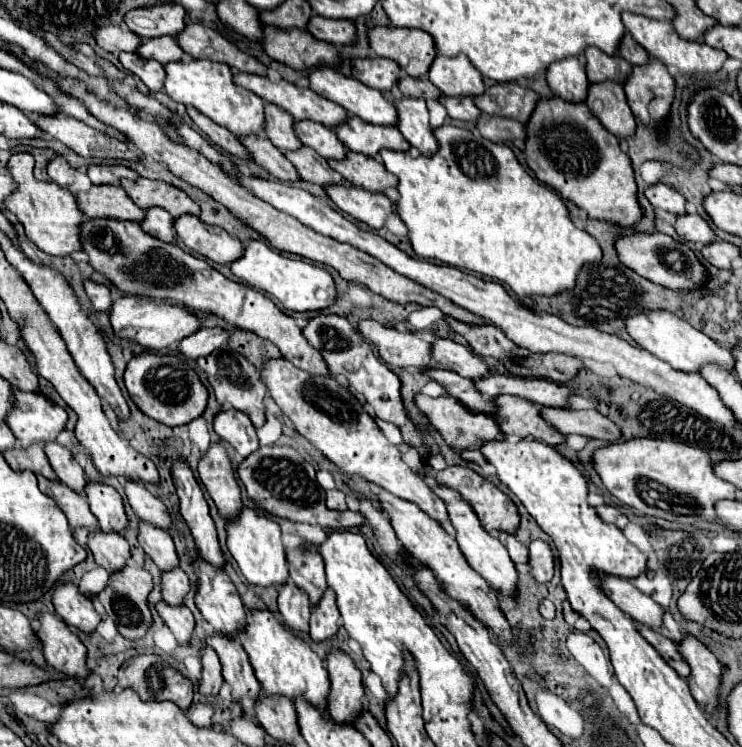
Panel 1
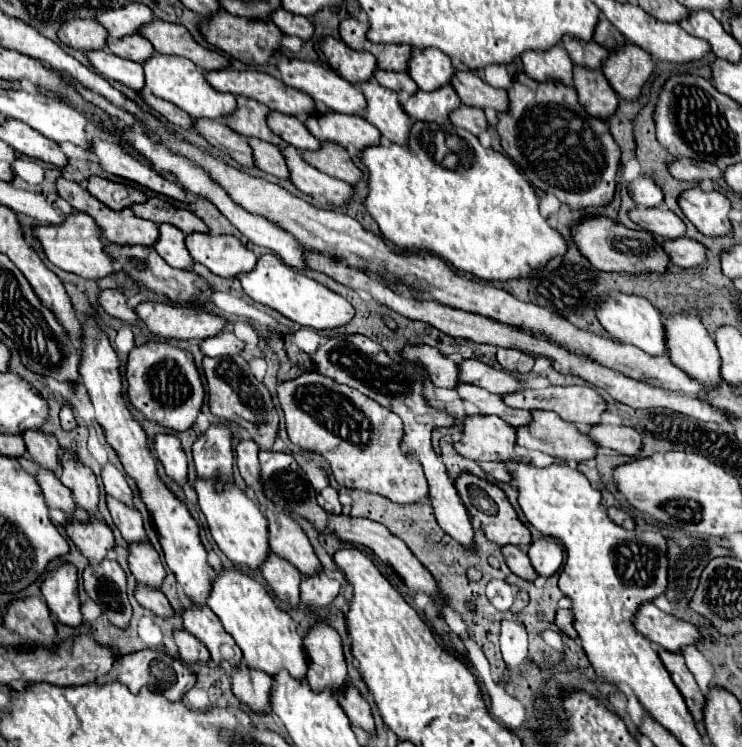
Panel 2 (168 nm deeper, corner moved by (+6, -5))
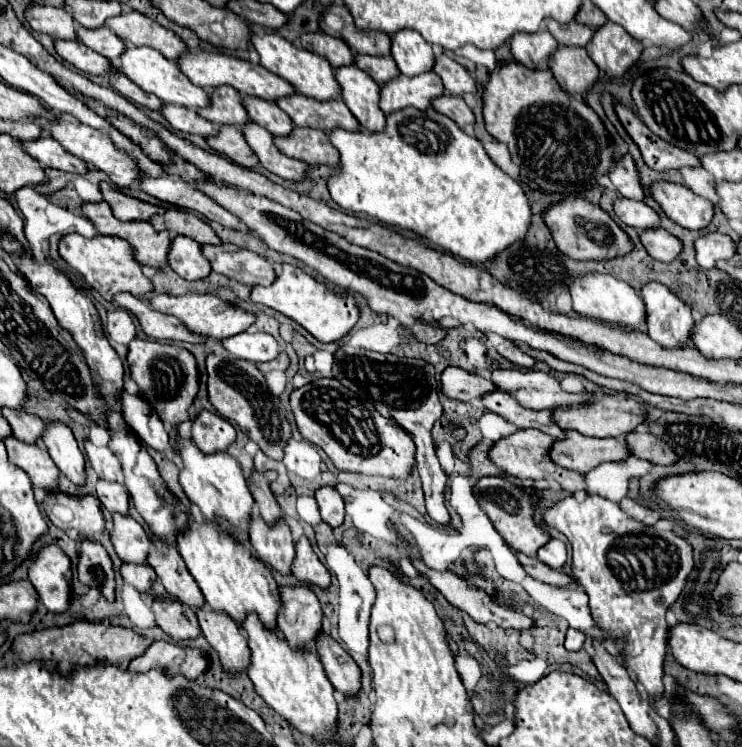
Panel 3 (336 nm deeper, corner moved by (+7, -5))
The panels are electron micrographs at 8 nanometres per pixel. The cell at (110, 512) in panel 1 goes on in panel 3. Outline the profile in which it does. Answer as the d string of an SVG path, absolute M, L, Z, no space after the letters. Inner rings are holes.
M50 423L46 425L42 433L42 441L56 463L56 467L72 481L72 483L84 483L86 469L84 469L84 455L78 449L78 443L70 431L68 425L64 423Z

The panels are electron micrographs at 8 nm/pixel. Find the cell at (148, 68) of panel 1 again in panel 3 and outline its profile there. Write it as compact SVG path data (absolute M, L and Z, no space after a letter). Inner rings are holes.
M54 39L54 49L64 61L74 65L82 73L104 75L104 67L108 67L108 59L104 59L102 55L96 55L94 51L88 51L88 47L84 47L78 41Z

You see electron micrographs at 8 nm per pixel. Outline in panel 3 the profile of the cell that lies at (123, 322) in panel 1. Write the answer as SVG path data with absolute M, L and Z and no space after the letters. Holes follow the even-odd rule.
M188 293L188 295L180 295L180 297L154 295L150 301L150 307L160 311L160 313L166 313L166 315L176 315L190 331L200 333L200 335L208 335L208 337L218 339L218 341L246 331L256 321L254 313L244 311L228 301L222 301L220 297L216 297L212 293Z

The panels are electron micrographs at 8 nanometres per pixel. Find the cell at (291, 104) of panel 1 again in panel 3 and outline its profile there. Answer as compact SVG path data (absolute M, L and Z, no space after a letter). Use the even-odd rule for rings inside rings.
M186 51L184 55L180 55L176 59L176 65L194 85L198 85L202 89L230 85L240 95L252 95L252 97L260 97L266 101L274 101L276 97L286 97L286 95L294 93L294 87L290 83L284 83L284 79L280 79L278 75L272 75L270 71L264 71L264 67L254 65L246 59L238 59L238 57L216 53L216 51Z

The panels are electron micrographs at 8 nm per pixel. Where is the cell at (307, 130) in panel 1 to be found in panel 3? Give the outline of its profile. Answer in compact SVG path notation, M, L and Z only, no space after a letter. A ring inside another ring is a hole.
M244 97L244 109L248 113L248 119L270 131L272 135L288 135L294 127L294 123L276 107L272 101L264 101L258 97Z

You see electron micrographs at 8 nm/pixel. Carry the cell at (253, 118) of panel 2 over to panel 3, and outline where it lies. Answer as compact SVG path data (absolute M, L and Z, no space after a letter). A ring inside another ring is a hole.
M228 85L214 87L210 93L210 105L196 109L196 113L214 125L234 125L240 129L240 125L248 123L242 107L242 95Z

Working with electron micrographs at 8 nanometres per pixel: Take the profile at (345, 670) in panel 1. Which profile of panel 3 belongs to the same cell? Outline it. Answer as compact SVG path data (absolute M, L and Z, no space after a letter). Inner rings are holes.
M306 583L284 585L280 589L282 607L278 611L278 629L286 635L294 647L312 649L316 645L316 633L322 631L320 601Z

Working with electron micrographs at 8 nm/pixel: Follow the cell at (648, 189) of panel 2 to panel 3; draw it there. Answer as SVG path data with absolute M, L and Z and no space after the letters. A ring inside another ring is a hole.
M622 155L614 163L614 167L610 169L608 177L610 177L610 181L616 187L616 191L622 197L634 199L634 201L642 201L644 199L644 191L642 191L640 181L638 181L638 171L636 171L636 165L634 165L630 155Z

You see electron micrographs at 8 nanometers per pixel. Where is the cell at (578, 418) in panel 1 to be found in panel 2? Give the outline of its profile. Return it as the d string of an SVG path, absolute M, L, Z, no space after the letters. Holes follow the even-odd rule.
M601 423L591 425L587 437L599 447L607 447L621 455L631 455L631 457L637 455L641 447L641 437L637 435L637 431L625 425L601 425Z

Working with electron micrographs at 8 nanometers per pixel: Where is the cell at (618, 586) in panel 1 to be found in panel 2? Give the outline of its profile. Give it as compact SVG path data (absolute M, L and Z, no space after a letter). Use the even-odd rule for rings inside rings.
M653 603L639 605L639 609L633 615L633 627L651 643L673 653L677 653L681 645L695 643L701 637L691 623L679 621L677 617L663 613Z

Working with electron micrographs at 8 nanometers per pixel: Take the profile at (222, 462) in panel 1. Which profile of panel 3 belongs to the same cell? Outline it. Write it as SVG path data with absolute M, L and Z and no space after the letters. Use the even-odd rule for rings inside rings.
M204 409L196 419L192 419L192 439L204 453L216 453L228 449L236 439L236 429L220 415Z

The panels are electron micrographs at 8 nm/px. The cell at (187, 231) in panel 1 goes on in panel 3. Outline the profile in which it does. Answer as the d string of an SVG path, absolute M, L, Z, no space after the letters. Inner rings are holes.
M232 243L204 245L202 251L216 273L236 279L242 285L272 285L276 281L274 267L262 255L240 249Z

